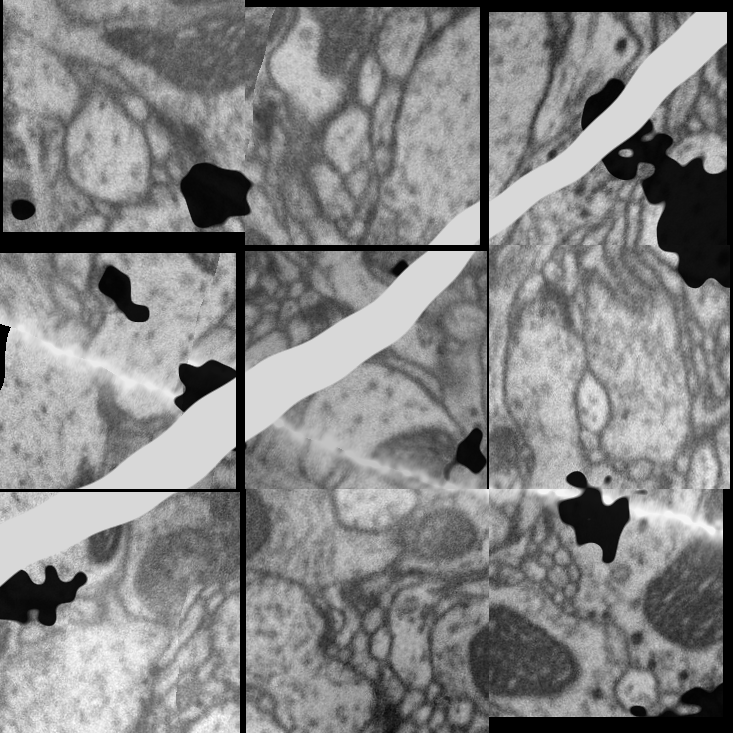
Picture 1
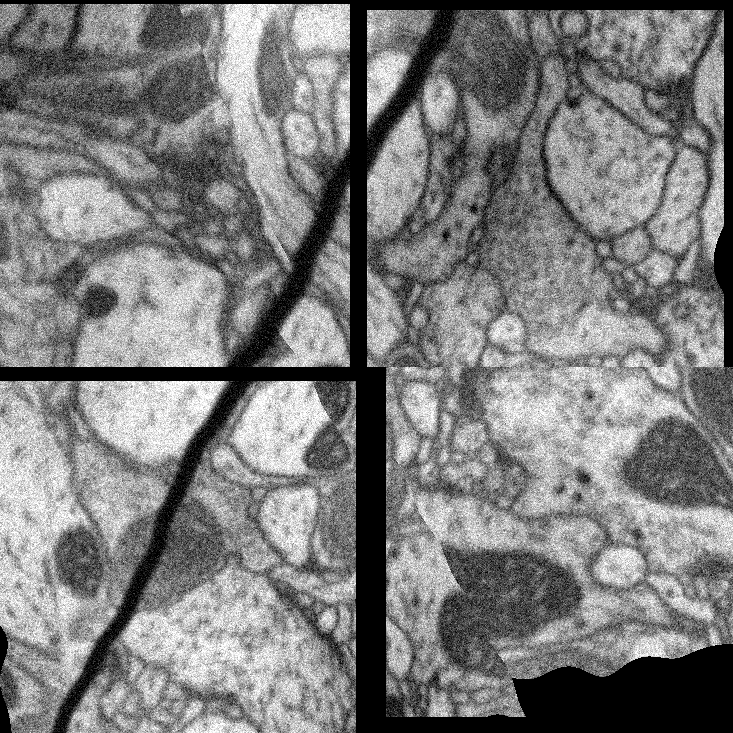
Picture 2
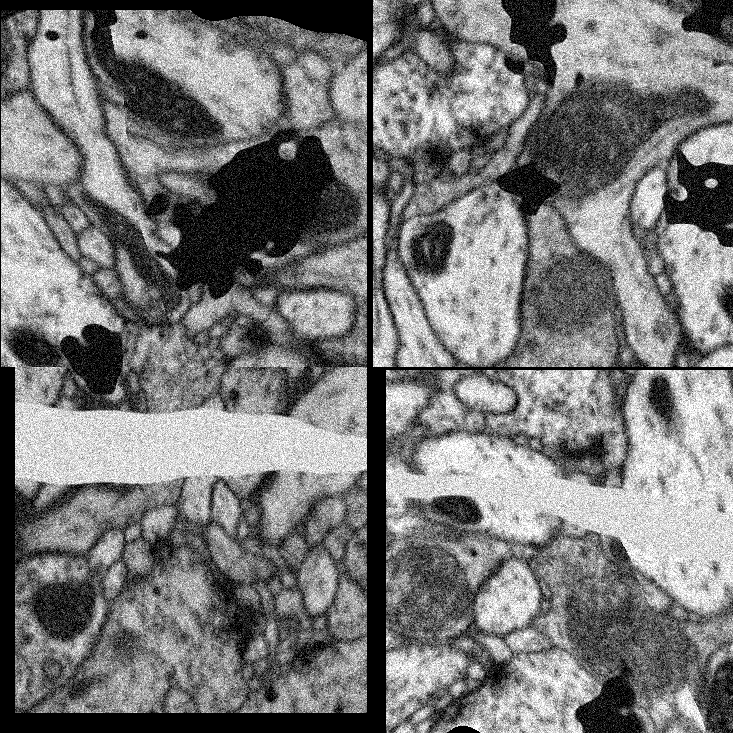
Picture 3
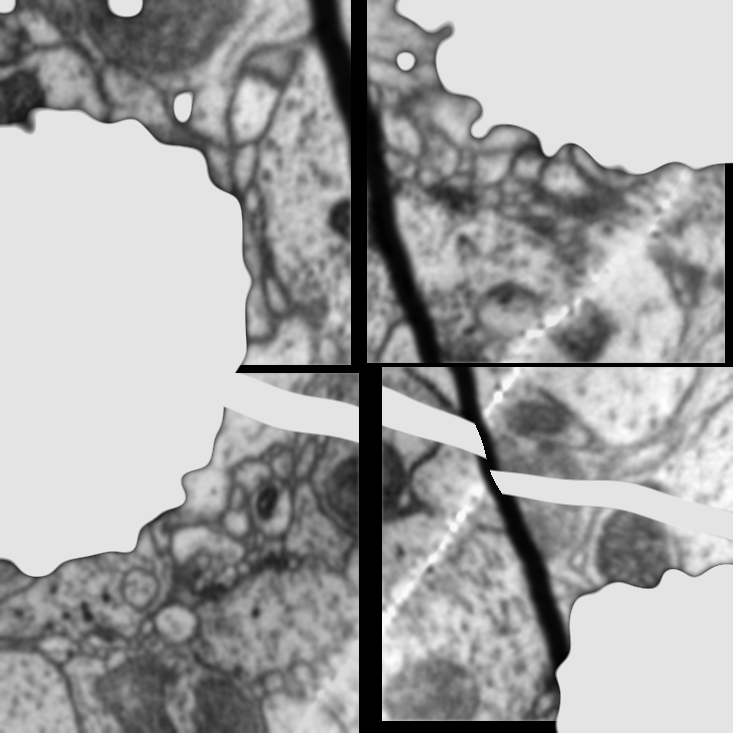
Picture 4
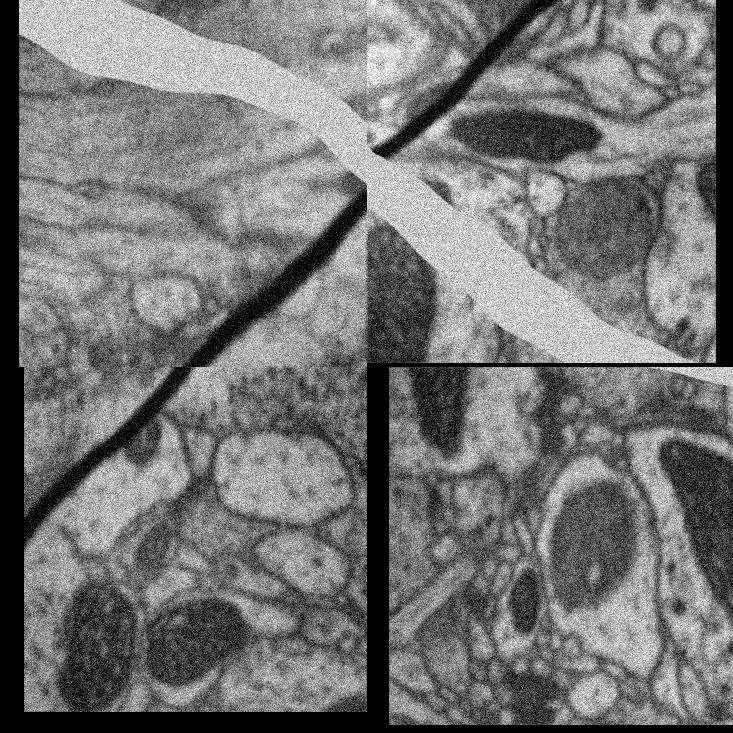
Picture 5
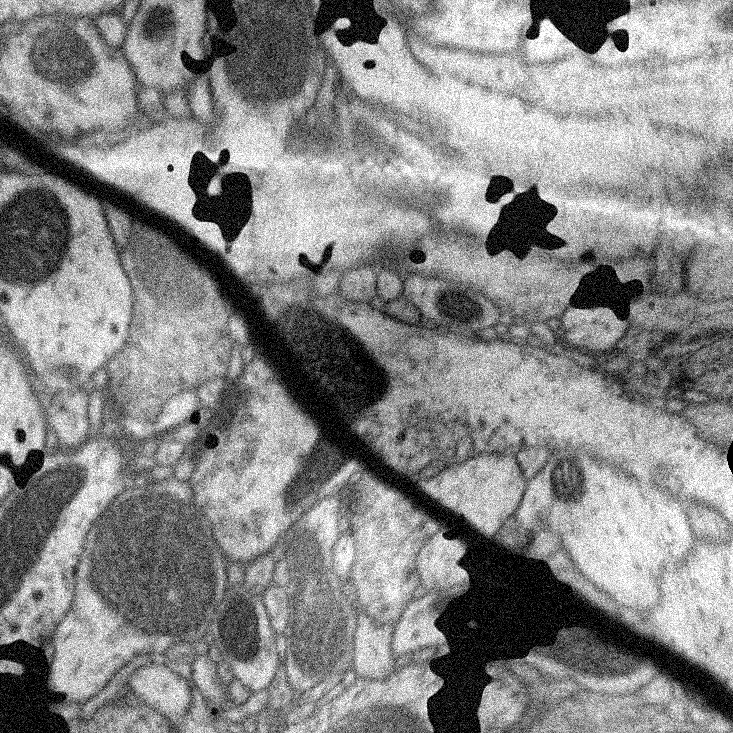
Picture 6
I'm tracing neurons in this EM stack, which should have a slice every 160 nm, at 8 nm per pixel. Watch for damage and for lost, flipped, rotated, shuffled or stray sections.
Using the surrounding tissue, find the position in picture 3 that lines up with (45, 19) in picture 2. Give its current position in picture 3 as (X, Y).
(340, 106)

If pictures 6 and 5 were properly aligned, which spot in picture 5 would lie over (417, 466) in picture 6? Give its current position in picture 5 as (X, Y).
(313, 420)

